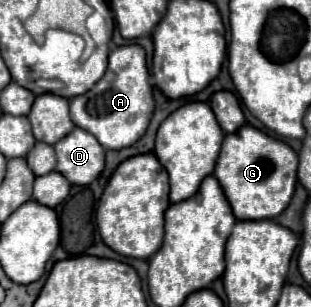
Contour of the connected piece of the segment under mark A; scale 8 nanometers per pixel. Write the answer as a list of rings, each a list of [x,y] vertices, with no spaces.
[[[138,44],[118,46],[108,56],[108,70],[102,80],[82,96],[70,100],[70,118],[78,128],[88,130],[106,150],[120,150],[140,140],[154,112],[152,86],[148,82],[146,52]]]

